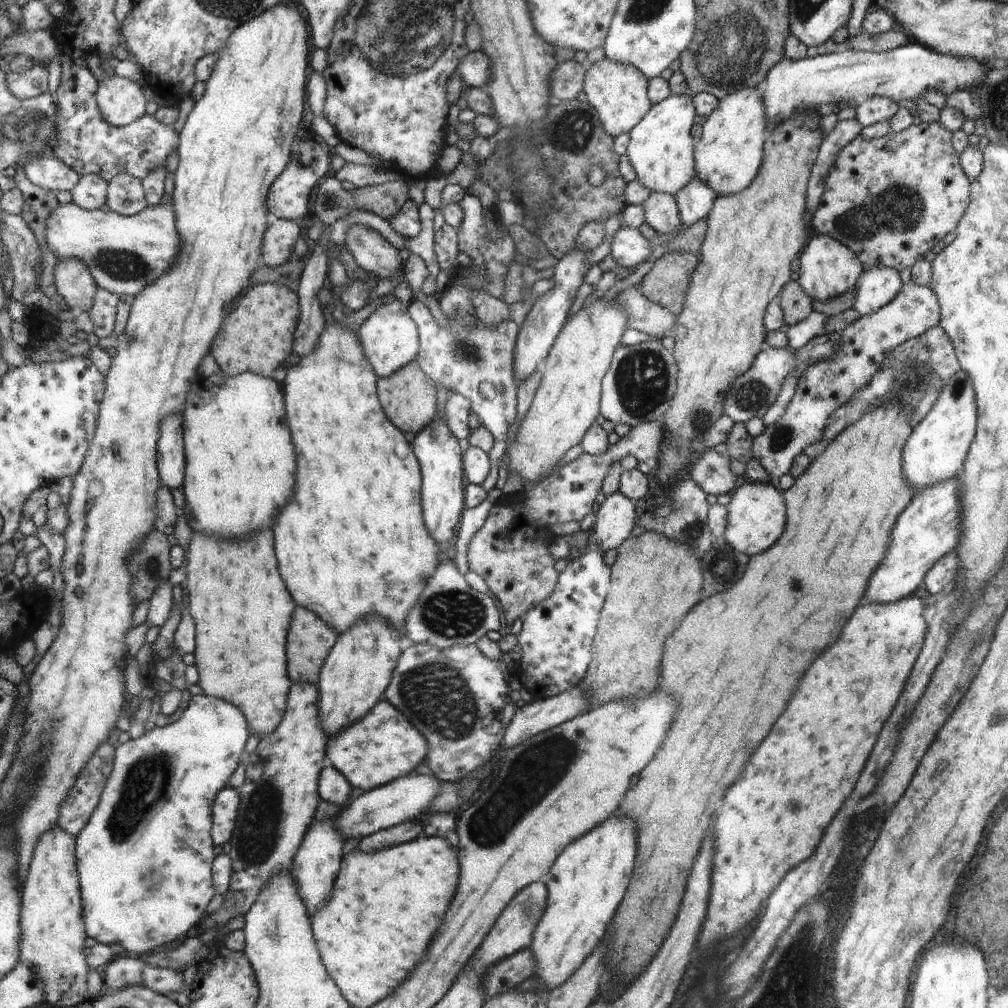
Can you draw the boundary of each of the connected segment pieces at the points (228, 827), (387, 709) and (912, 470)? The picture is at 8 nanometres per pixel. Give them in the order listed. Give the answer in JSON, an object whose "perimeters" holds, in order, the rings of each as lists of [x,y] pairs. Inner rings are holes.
{"perimeters":[[[[226,787],[219,793],[215,803],[215,827],[212,828],[215,845],[222,847],[231,842],[239,821],[241,803],[238,788]]],[[[385,699],[362,720],[340,732],[336,740],[328,740],[326,749],[327,764],[343,773],[352,788],[365,791],[416,773],[416,768],[427,762],[431,750],[422,734],[418,734],[416,728]]],[[[961,369],[947,380],[936,404],[916,426],[916,432],[912,432],[912,440],[908,440],[908,448],[904,448],[904,472],[908,472],[908,482],[916,490],[930,488],[962,474],[963,464],[975,440],[978,410],[974,382],[968,372]]]]}

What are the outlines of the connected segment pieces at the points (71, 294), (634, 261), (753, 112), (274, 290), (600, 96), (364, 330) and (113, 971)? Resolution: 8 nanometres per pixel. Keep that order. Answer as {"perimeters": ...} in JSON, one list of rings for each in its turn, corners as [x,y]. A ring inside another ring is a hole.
{"perimeters":[[[[59,260],[55,268],[55,280],[58,293],[72,310],[92,310],[99,283],[84,260]]],[[[621,227],[612,238],[612,258],[616,265],[622,267],[636,267],[648,261],[654,244],[639,232],[638,228]]],[[[747,87],[723,97],[702,126],[702,138],[695,146],[698,177],[718,195],[742,192],[762,170],[768,121],[760,87]]],[[[258,284],[248,288],[238,302],[238,308],[228,316],[220,340],[216,340],[216,360],[230,376],[240,372],[254,372],[260,376],[270,376],[286,356],[290,356],[292,334],[298,320],[298,297],[284,284]]],[[[605,57],[594,62],[586,71],[584,93],[588,97],[588,104],[599,114],[599,120],[603,122],[606,132],[617,137],[633,131],[651,111],[650,106],[653,104],[650,104],[651,100],[646,96],[646,86],[649,86],[648,80],[638,68],[625,63],[616,63]]],[[[398,298],[377,308],[357,331],[367,359],[371,361],[372,369],[380,379],[395,375],[397,371],[418,358],[418,334],[418,325],[410,315],[410,309]]],[[[139,956],[119,957],[108,965],[105,971],[106,989],[112,994],[147,984],[147,975],[144,968],[148,962],[140,960]]]]}

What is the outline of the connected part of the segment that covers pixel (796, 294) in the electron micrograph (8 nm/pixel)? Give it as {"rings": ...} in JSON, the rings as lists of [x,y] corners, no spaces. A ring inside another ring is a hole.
{"rings":[[[797,278],[783,288],[777,300],[783,311],[783,320],[790,327],[802,323],[813,312],[813,300],[800,287]]]}

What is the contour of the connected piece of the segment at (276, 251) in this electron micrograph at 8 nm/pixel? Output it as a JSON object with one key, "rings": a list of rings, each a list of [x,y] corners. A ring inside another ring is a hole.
{"rings":[[[270,217],[268,238],[264,240],[264,262],[268,266],[281,266],[294,257],[294,246],[300,238],[296,222]]]}

